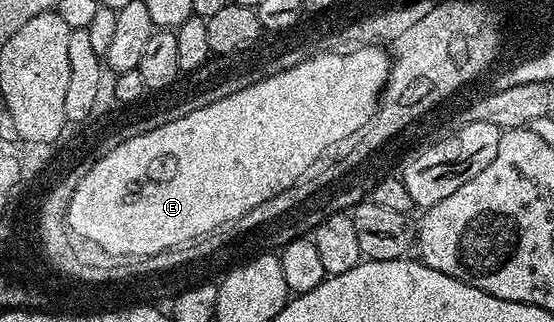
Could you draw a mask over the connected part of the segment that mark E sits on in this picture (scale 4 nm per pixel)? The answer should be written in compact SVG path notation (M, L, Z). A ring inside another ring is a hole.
M363 45L350 53L317 51L287 71L271 75L254 85L243 87L243 91L235 91L215 103L207 103L207 107L199 107L199 111L191 111L191 115L183 115L183 119L174 119L171 123L165 123L153 131L147 131L146 134L127 139L107 155L94 160L90 169L81 178L78 187L75 188L74 210L70 212L74 226L86 235L98 237L99 243L105 244L105 249L113 249L115 253L118 253L118 251L161 249L163 242L178 241L183 235L204 233L206 227L212 225L235 222L238 217L247 215L252 208L259 207L265 200L297 185L306 176L304 173L308 169L312 170L325 156L326 149L332 149L336 141L347 139L347 135L359 131L373 118L373 112L377 110L381 99L381 90L385 88L389 78L390 64L390 54L379 45Z

